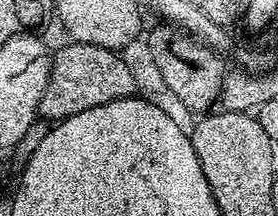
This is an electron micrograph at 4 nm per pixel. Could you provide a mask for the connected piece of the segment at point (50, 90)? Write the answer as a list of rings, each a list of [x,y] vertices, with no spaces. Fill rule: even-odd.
[[[67,42],[67,47],[53,52],[50,61],[50,76],[48,85],[44,89],[44,97],[38,106],[38,114],[44,120],[61,121],[72,117],[76,113],[84,113],[84,109],[96,109],[96,105],[104,105],[108,101],[130,98],[127,94],[131,88],[131,77],[127,74],[129,62],[116,51],[100,49],[100,45],[88,45],[87,43]]]

